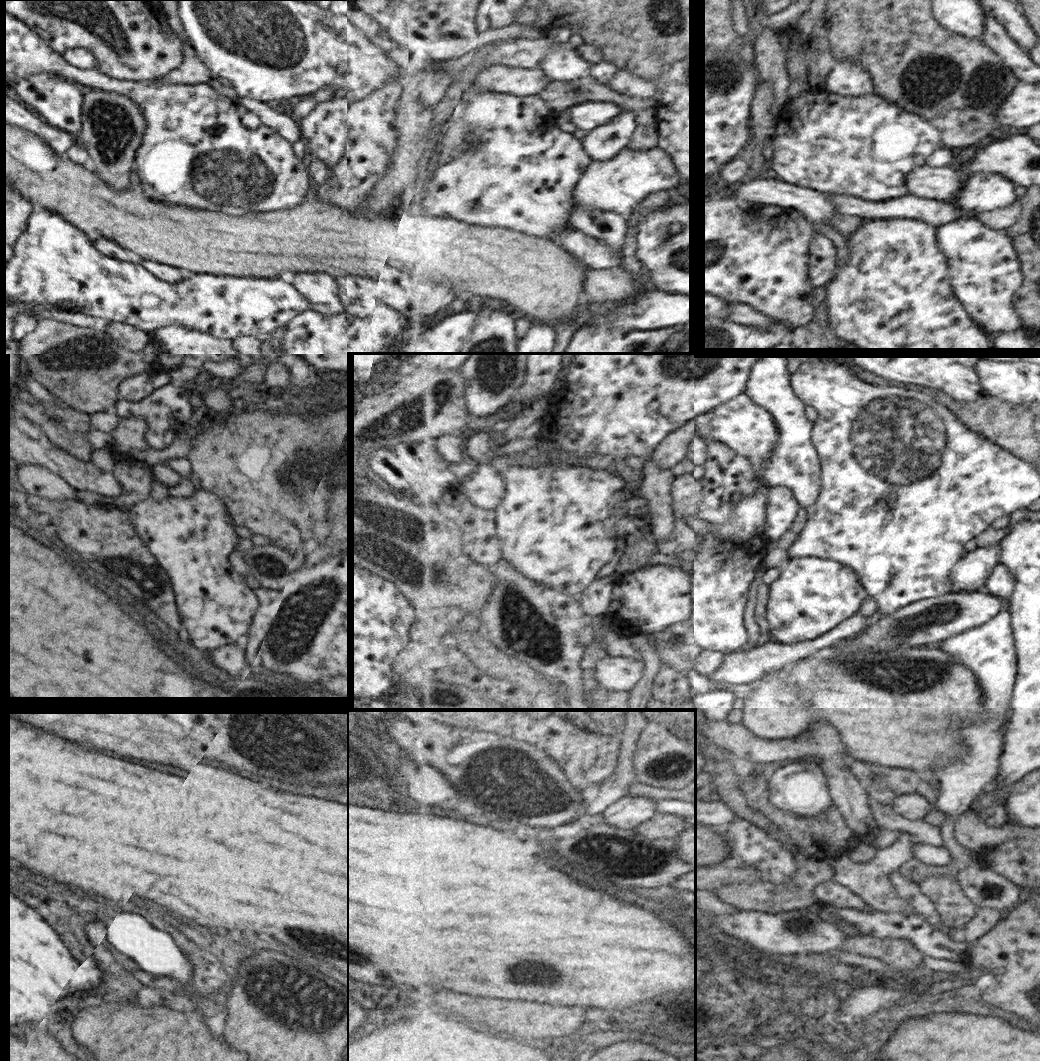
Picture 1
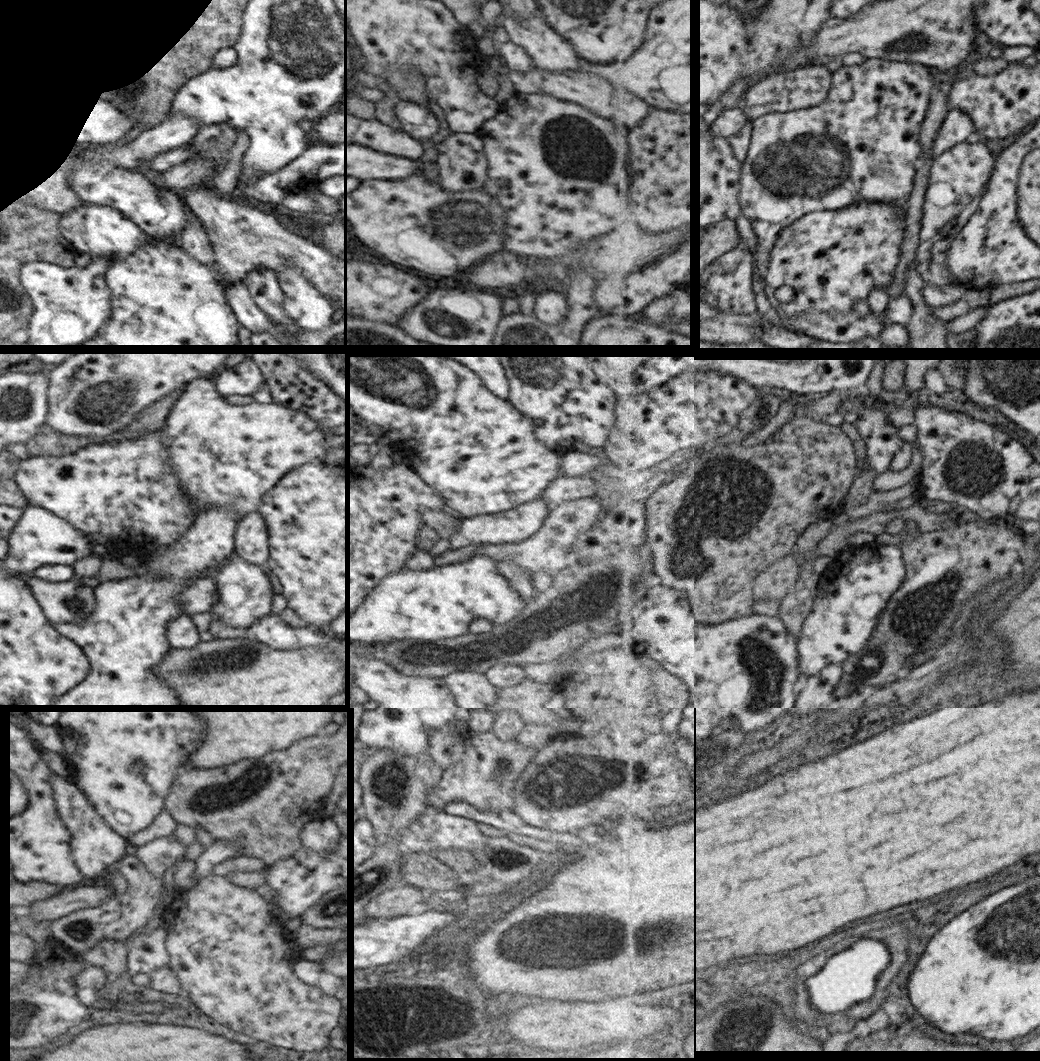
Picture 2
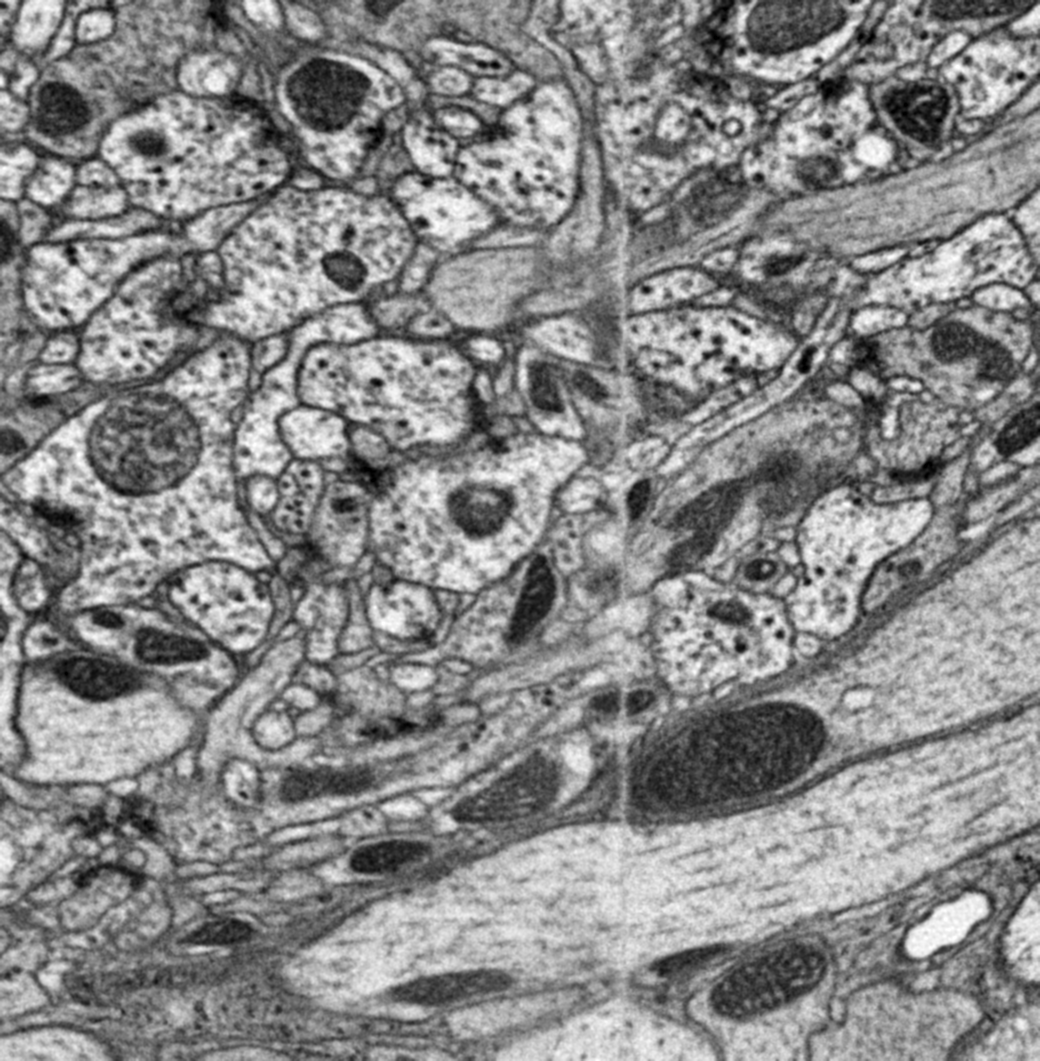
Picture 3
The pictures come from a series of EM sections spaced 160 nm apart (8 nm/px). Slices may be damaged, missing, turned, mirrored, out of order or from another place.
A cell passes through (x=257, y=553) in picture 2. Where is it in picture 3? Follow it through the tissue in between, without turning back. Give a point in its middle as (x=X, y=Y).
(x=261, y=493)

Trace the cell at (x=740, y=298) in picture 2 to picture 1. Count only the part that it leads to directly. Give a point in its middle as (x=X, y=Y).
(x=319, y=288)

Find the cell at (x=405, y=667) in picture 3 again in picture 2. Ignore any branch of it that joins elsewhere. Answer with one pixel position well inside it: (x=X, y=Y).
(x=471, y=693)

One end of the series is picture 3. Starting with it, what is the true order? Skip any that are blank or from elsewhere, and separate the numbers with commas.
3, 1, 2

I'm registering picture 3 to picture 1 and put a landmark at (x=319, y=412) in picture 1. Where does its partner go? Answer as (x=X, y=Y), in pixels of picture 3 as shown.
(x=725, y=414)

